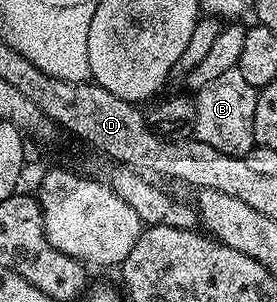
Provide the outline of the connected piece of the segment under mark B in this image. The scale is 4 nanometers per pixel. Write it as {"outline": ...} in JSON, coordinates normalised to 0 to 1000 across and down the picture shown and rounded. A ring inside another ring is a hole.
{"outline":[[[834,228],[765,262],[704,318],[704,407],[697,450],[708,464],[783,490],[805,510],[892,517],[921,490],[913,447],[917,361],[928,354],[928,291],[888,272],[866,228]]]}

